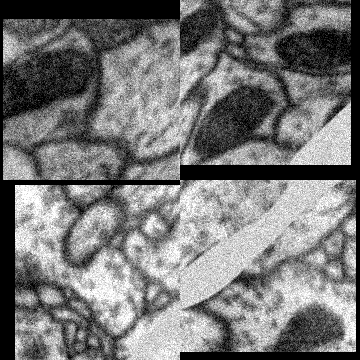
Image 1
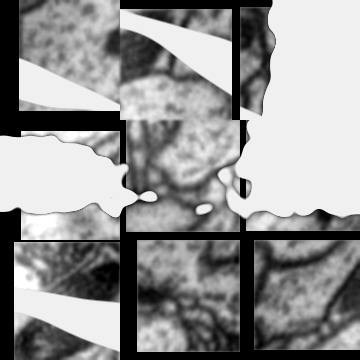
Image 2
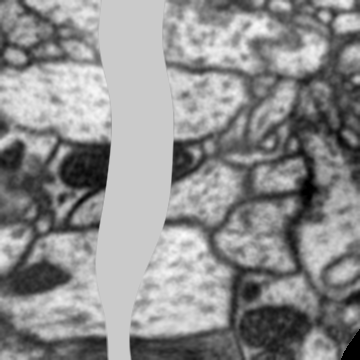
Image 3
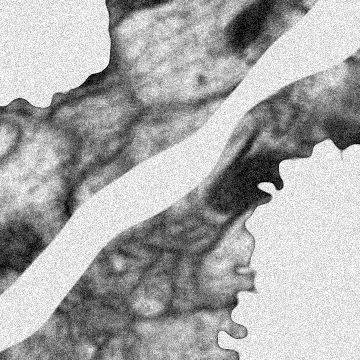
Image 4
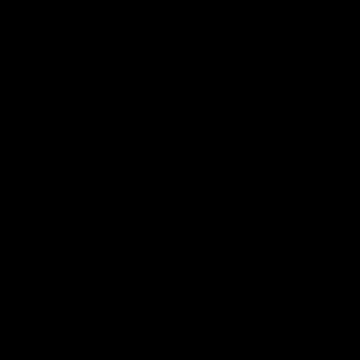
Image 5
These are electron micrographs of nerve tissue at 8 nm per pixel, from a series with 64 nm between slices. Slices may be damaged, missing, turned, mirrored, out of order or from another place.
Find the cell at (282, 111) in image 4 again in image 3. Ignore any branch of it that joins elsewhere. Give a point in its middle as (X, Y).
(43, 222)

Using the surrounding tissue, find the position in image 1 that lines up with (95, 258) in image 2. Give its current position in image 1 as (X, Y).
(63, 37)

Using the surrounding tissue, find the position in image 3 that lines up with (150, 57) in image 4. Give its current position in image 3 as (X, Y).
(179, 287)

